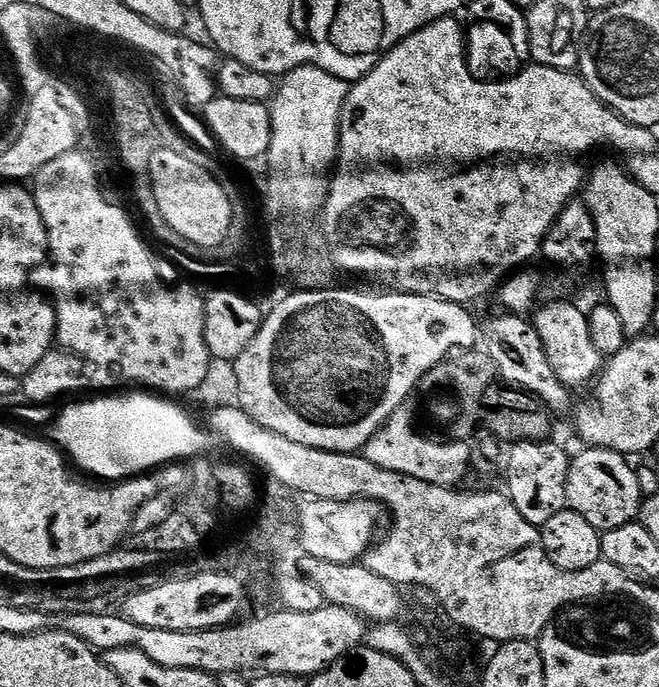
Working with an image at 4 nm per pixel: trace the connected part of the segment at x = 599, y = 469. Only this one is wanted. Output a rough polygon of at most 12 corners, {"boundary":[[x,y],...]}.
{"boundary":[[585,447],[567,507],[601,533],[633,523],[642,497],[629,457]]}

